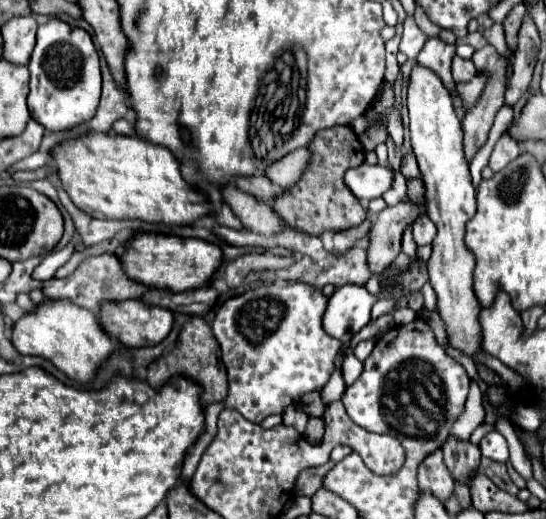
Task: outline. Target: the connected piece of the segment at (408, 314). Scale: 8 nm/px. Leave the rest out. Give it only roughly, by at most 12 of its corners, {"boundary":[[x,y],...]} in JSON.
{"boundary":[[410,308],[396,309],[396,324],[408,324],[415,320],[416,313]]}

